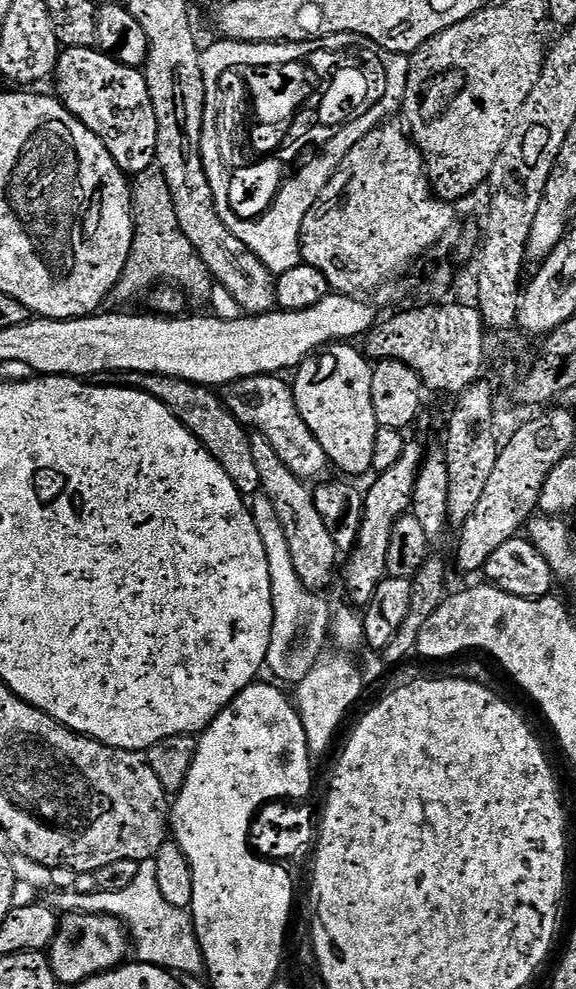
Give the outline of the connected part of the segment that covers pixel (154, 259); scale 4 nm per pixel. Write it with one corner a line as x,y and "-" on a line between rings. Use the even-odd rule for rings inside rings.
153,166
135,173
130,184
132,190
132,215
136,226
136,237
132,243
132,253
126,262
126,270
112,291
111,303
128,306
131,300
151,293
161,282
175,284
183,288
193,301
204,300
214,289
214,277
194,250
190,238
182,234
178,224
178,210
174,210
174,194
170,194
170,182
159,166

